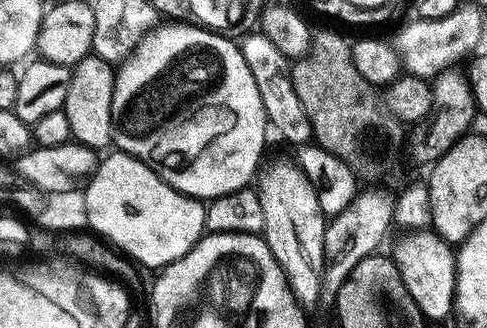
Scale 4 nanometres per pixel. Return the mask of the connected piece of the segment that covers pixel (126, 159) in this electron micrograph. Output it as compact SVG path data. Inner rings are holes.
M121 149L114 150L109 152L111 155L107 159L105 156L99 162L98 168L85 184L89 230L105 237L135 264L143 263L155 269L167 267L192 250L206 231L203 200L181 195L175 187L168 186L149 163Z

